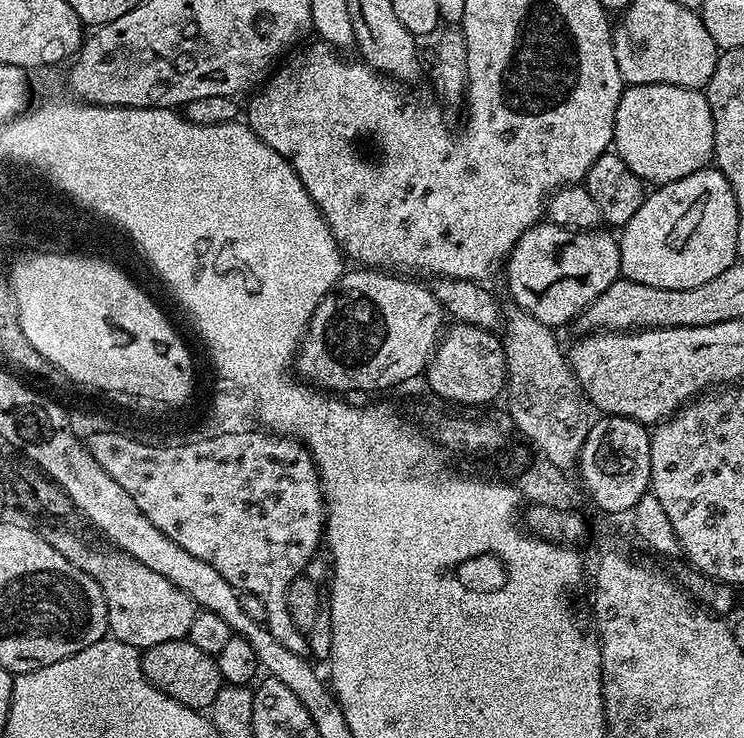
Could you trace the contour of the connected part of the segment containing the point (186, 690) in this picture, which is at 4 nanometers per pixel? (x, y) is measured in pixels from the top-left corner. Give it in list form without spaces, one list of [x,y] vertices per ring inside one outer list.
[[[187,638],[162,642],[158,646],[143,649],[140,669],[158,690],[196,711],[209,709],[217,697],[218,690],[224,685],[215,657],[206,654]]]

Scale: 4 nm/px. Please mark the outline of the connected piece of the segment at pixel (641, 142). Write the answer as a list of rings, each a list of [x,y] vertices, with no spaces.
[[[634,84],[625,87],[618,102],[612,135],[614,151],[630,166],[638,179],[652,186],[669,184],[699,168],[709,167],[714,146],[714,122],[710,114],[707,95],[694,88],[679,88],[673,84]]]

